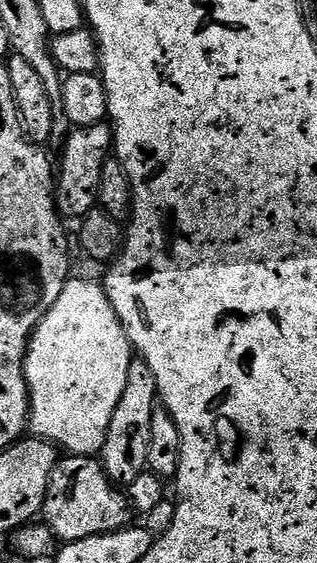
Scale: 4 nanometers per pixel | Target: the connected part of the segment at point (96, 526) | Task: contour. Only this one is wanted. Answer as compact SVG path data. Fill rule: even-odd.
M71 454L59 458L49 476L41 516L55 538L59 542L68 543L88 539L88 535L114 533L118 529L127 528L131 524L132 510L130 498L110 480L97 456Z

